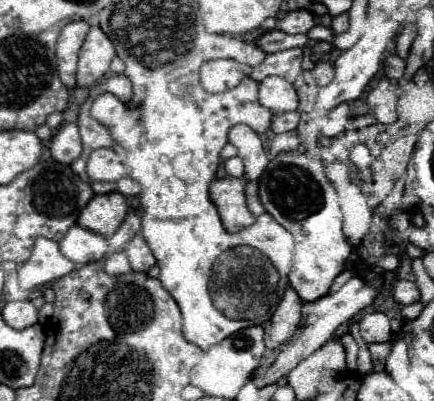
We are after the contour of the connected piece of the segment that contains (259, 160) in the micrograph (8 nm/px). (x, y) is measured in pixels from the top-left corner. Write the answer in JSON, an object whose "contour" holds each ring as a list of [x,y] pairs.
{"contour":[[[236,124],[230,128],[228,132],[228,142],[232,146],[236,146],[238,156],[244,160],[244,182],[246,182],[246,198],[248,198],[248,208],[252,210],[252,214],[262,214],[264,206],[258,200],[258,192],[256,192],[256,180],[260,178],[260,174],[264,172],[264,168],[270,162],[270,156],[264,152],[260,136],[246,124]]]}

